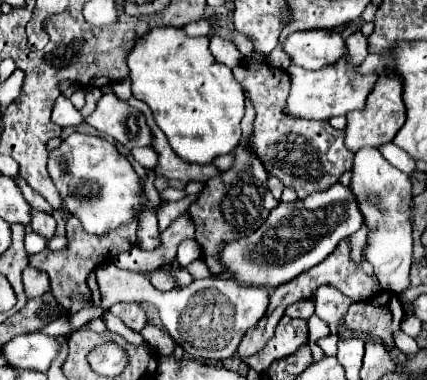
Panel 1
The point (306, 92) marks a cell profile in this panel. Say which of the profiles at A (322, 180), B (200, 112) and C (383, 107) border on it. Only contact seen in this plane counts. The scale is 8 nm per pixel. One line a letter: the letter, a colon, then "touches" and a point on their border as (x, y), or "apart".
A: touches (293, 114)
B: apart
C: touches (366, 98)

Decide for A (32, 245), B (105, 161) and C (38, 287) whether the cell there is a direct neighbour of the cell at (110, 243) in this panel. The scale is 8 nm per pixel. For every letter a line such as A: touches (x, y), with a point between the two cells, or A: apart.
A: touches (37, 252)
B: touches (98, 234)
C: touches (44, 272)

